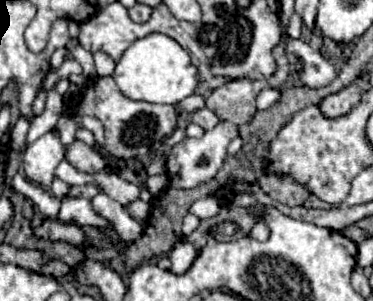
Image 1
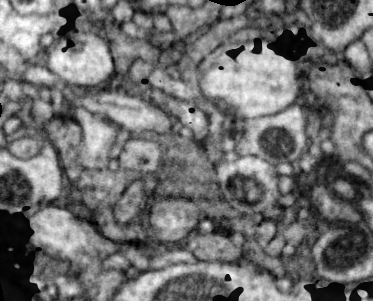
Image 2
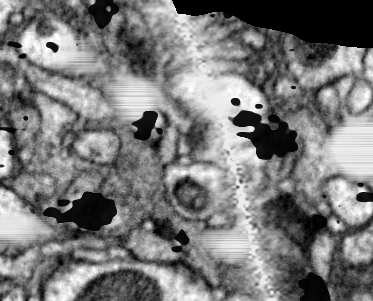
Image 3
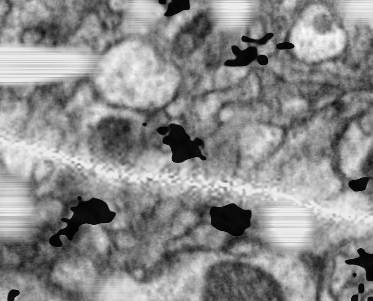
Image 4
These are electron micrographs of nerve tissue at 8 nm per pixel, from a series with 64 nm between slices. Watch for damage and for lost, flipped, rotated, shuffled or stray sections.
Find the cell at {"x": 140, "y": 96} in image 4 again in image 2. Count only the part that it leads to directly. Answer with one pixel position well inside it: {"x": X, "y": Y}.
{"x": 254, "y": 79}

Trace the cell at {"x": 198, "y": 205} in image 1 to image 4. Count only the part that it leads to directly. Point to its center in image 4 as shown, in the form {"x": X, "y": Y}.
{"x": 191, "y": 220}

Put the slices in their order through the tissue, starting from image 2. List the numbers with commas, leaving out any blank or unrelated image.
2, 3, 4, 1

